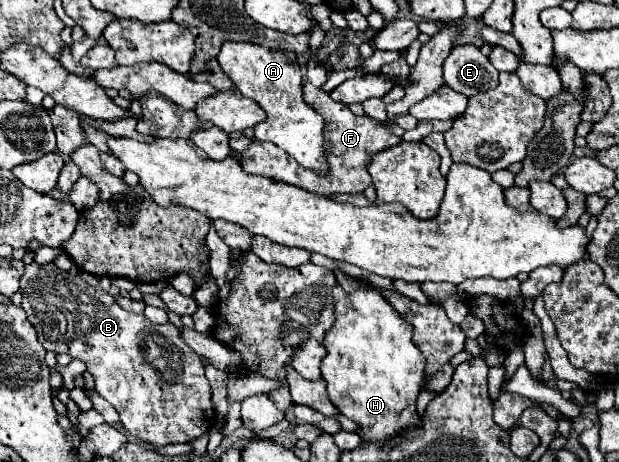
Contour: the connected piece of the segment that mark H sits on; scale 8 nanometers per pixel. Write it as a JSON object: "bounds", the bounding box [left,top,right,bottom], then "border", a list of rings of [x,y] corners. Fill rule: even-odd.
{"bounds":[322,283,426,441],"border":[[[338,283],[332,289],[334,299],[334,313],[336,321],[332,329],[326,333],[322,345],[326,347],[326,357],[322,359],[322,379],[328,385],[330,401],[338,407],[342,415],[362,425],[360,437],[362,441],[386,441],[388,437],[398,435],[402,429],[418,425],[418,413],[416,413],[416,397],[424,383],[424,367],[426,359],[422,357],[420,349],[412,341],[412,329],[410,323],[406,323],[394,307],[382,297],[380,291],[374,287],[362,283],[354,293],[346,293]]]}

